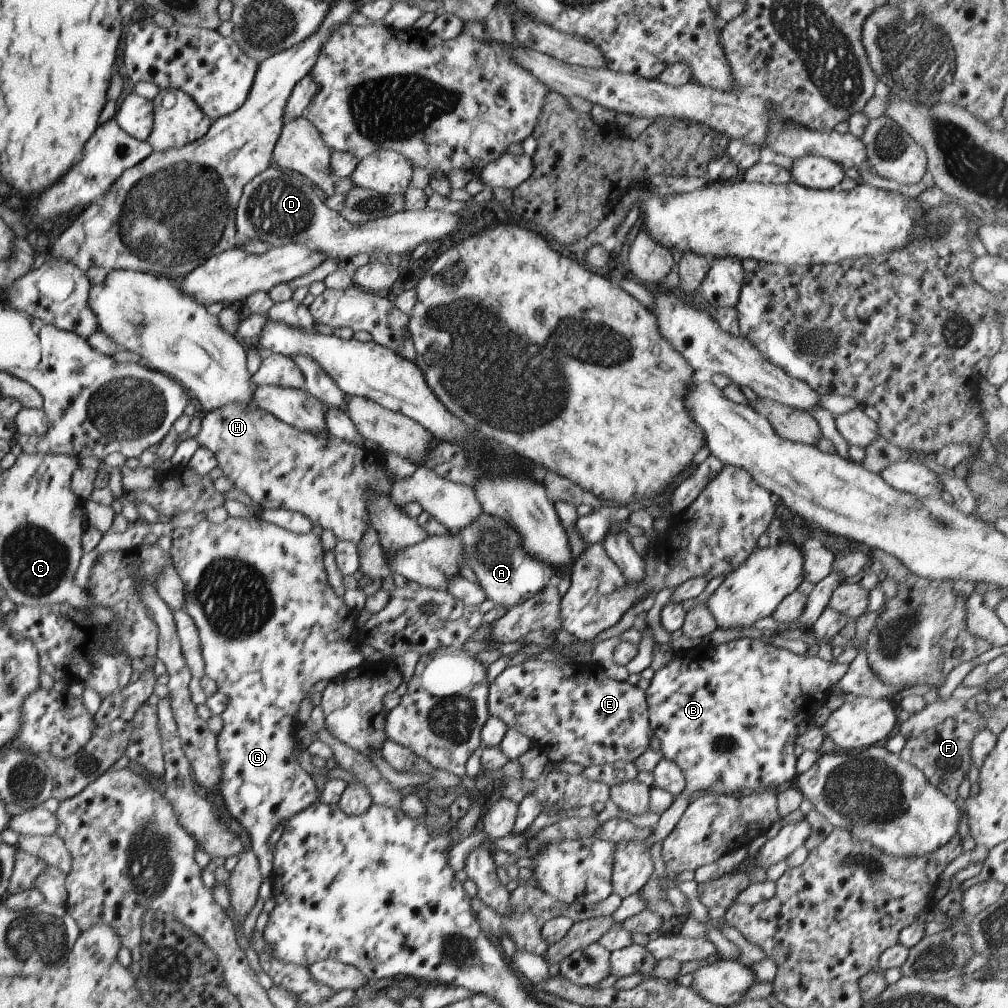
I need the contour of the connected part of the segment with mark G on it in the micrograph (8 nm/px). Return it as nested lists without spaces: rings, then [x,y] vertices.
[[[229,518],[221,524],[213,524],[206,519],[200,521],[195,526],[180,528],[175,527],[170,536],[172,544],[169,550],[170,564],[177,572],[178,578],[183,582],[184,607],[186,614],[193,620],[195,629],[198,633],[198,642],[200,656],[204,665],[204,674],[211,680],[215,681],[218,693],[224,694],[230,698],[230,703],[223,712],[221,712],[221,720],[223,727],[217,730],[216,746],[220,764],[222,767],[222,778],[218,789],[223,798],[225,808],[229,814],[238,821],[243,829],[247,831],[249,840],[251,841],[251,851],[255,854],[259,861],[259,875],[263,880],[270,877],[272,868],[272,852],[268,846],[268,837],[283,823],[285,824],[293,816],[301,813],[305,808],[308,808],[312,803],[315,803],[317,792],[313,780],[299,766],[297,760],[292,755],[293,739],[291,734],[292,723],[295,720],[295,714],[298,711],[299,703],[302,699],[308,696],[312,686],[319,681],[331,681],[336,679],[341,674],[356,668],[363,664],[362,656],[358,651],[358,639],[354,621],[356,613],[352,612],[343,603],[341,597],[336,596],[335,592],[328,584],[325,570],[322,564],[322,555],[324,554],[320,538],[315,534],[307,532],[306,534],[294,534],[273,525],[261,521],[260,519],[249,518]]]

